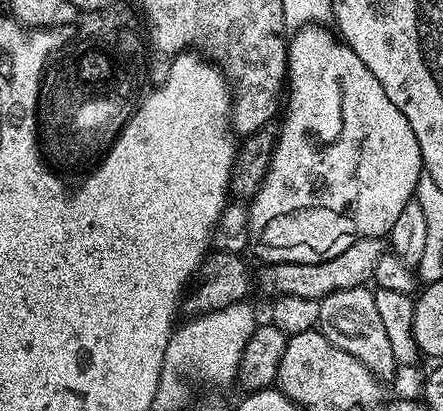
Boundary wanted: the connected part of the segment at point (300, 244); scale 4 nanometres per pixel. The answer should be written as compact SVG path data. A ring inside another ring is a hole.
M311 25L302 27L299 31L293 32L289 36L286 49L286 69L288 72L288 98L284 103L284 115L286 120L278 131L278 144L274 147L274 152L270 154L270 168L260 185L260 189L255 193L253 199L249 200L249 250L255 251L263 260L263 264L271 263L319 263L321 259L331 259L348 245L352 245L361 239L382 239L389 236L392 224L396 222L396 216L404 209L404 205L410 203L418 190L418 180L424 174L422 158L420 157L420 145L416 141L416 133L412 133L412 125L408 125L408 117L392 105L392 100L388 98L388 93L384 93L384 85L376 81L376 76L372 74L372 69L352 53L352 49L333 30L322 25Z

